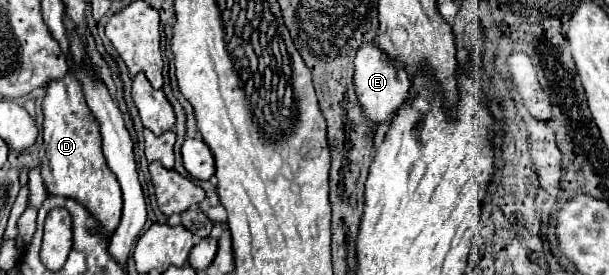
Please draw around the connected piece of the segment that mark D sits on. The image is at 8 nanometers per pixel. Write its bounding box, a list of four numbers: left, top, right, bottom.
[41,69,121,235]

